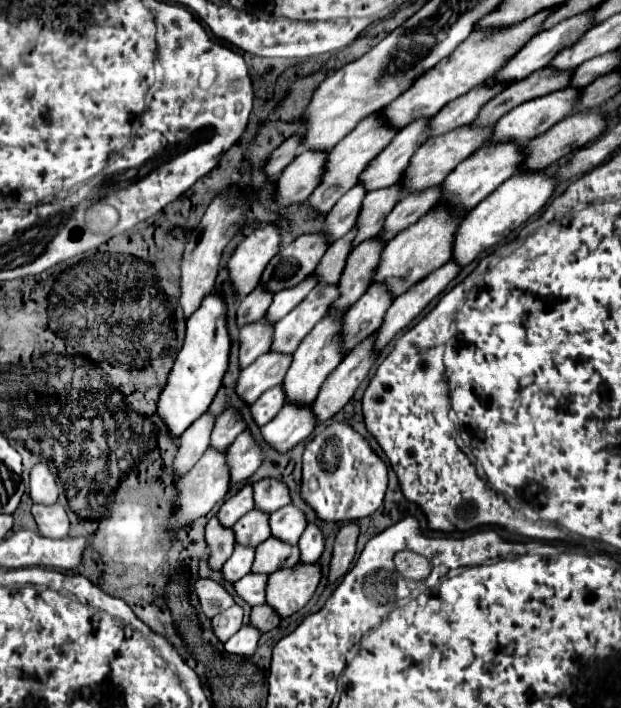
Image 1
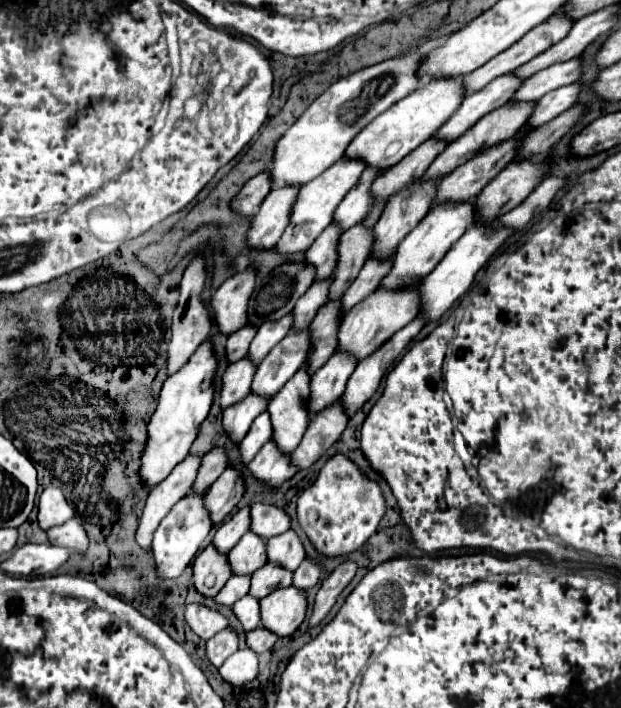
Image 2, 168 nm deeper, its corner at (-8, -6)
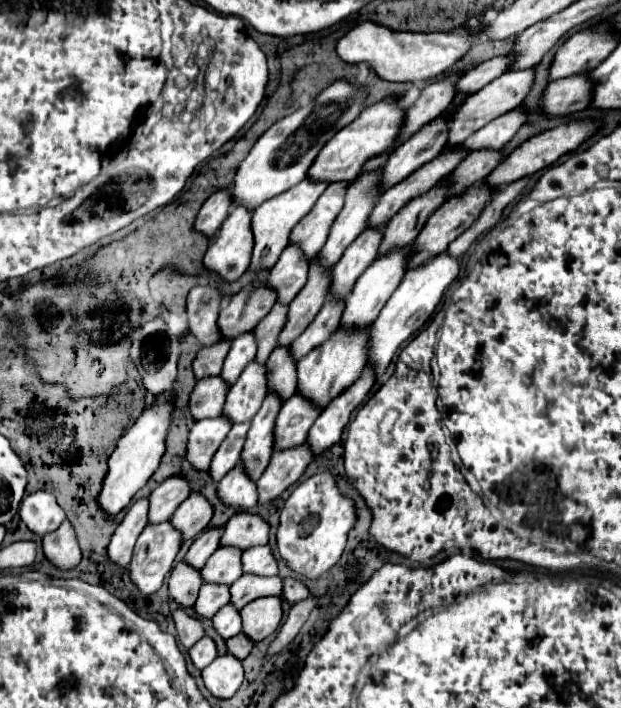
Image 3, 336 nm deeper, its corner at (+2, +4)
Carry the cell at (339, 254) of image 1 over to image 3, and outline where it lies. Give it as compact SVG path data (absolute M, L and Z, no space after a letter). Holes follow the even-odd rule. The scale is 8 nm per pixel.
M275 303L271 313L255 327L257 343L259 343L259 351L257 351L259 361L267 361L269 353L277 347L281 325L287 321L287 309L289 307L283 303Z

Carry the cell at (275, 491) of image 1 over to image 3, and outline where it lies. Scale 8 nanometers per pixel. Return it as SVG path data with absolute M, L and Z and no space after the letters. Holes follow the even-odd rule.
M237 511L225 525L221 545L235 545L247 549L253 545L265 545L269 541L269 523L249 511Z

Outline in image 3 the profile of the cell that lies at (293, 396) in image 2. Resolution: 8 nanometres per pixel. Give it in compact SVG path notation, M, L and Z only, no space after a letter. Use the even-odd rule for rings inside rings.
M269 391L259 413L251 421L241 461L245 463L245 469L253 481L257 481L265 471L265 467L269 465L275 447L275 419L277 413L281 411L281 405L283 399L275 391Z

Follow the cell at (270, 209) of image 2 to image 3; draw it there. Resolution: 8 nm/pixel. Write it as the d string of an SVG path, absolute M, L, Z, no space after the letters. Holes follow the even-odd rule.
M235 205L205 253L205 267L217 271L227 281L239 279L251 265L251 217L253 211L245 209L243 205Z

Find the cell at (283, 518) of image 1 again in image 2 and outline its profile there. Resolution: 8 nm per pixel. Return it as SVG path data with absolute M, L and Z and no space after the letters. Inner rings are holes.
M291 529L267 541L267 561L269 563L275 563L287 571L295 571L303 559L305 559L305 549L299 537Z

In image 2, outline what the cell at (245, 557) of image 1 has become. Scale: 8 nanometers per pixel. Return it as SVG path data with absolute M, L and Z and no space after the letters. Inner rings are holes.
M233 575L225 587L215 595L215 603L217 605L223 605L223 607L233 607L235 601L239 601L243 595L249 593L249 577L239 577L239 575Z

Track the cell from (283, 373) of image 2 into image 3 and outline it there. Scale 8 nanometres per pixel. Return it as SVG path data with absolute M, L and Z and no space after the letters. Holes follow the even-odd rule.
M253 359L237 379L237 383L231 385L223 415L229 417L233 423L251 421L261 407L261 401L267 393L267 365Z

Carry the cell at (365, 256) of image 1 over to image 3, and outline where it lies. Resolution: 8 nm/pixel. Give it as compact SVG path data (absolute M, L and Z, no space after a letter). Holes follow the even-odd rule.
M279 345L273 349L267 361L269 389L277 389L281 397L289 399L297 389L297 361L293 359L289 345Z

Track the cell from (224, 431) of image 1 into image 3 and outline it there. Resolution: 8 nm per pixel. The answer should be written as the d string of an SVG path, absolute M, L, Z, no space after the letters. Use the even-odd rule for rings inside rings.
M183 475L167 477L149 495L149 523L161 523L171 519L175 509L189 497L189 479Z

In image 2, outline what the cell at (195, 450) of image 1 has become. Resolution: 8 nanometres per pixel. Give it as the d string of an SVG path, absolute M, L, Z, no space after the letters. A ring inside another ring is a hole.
M189 455L183 463L179 463L171 471L171 475L163 483L159 483L157 487L151 489L151 493L147 497L147 505L143 509L143 515L139 519L137 535L135 535L139 547L143 547L143 549L151 547L153 533L155 533L157 525L161 523L161 519L171 511L171 507L179 499L183 499L189 493L193 481L195 481L199 463L201 463L201 457Z

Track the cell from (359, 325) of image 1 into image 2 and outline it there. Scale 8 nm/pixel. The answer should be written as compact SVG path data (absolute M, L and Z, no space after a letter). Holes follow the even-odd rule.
M335 353L313 377L311 377L311 399L307 399L307 407L311 407L311 417L321 413L325 407L333 405L341 399L345 391L345 383L355 371L355 359L345 353Z

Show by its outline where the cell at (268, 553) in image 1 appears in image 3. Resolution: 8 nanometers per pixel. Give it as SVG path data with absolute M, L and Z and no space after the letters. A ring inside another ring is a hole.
M245 573L231 585L231 601L237 605L237 609L245 607L249 601L257 597L267 597L267 595L281 595L281 579L275 577L261 577L261 575L251 575Z

